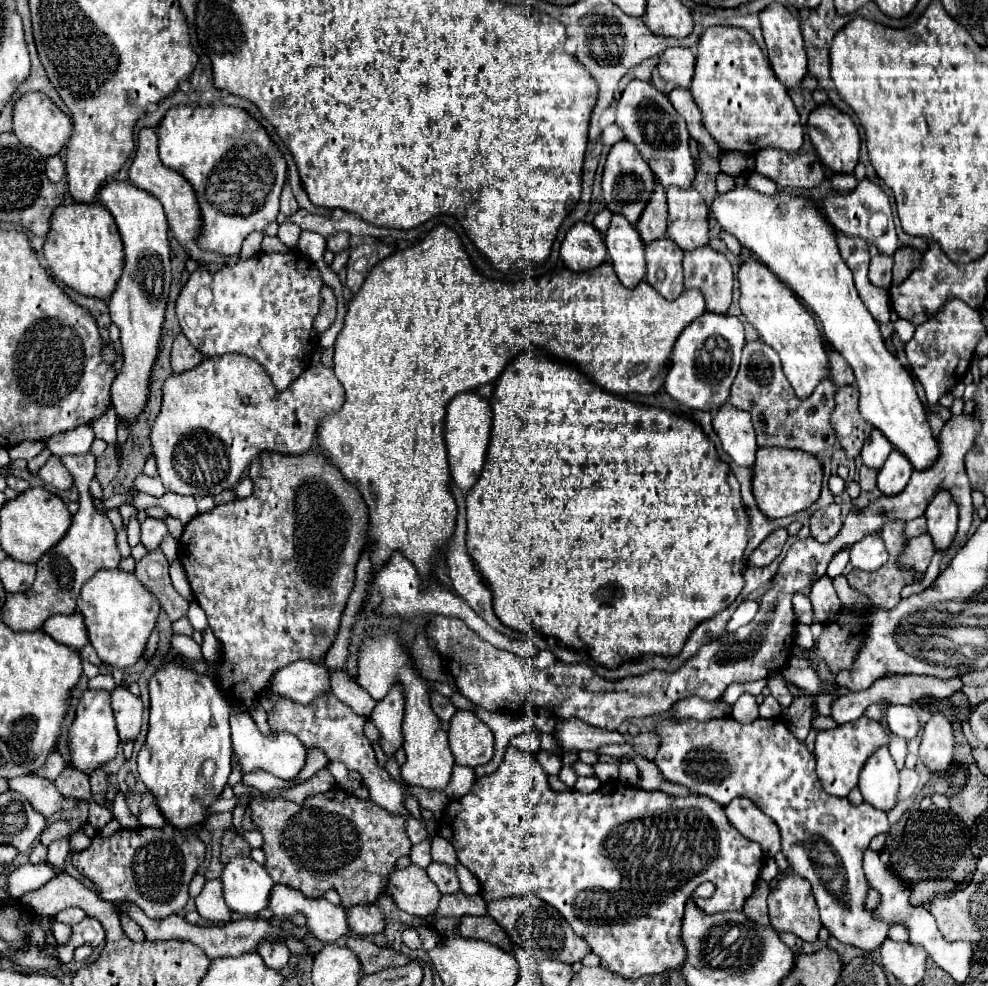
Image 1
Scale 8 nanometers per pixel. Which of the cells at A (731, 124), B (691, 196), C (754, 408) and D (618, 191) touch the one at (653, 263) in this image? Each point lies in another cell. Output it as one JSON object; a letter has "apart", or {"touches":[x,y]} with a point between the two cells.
{"A":"apart","B":{"touches":[675,242]},"C":"apart","D":"apart"}

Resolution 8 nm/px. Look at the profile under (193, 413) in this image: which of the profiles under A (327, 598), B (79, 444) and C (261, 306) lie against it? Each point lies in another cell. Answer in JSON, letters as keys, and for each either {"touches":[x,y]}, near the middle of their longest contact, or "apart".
{"A":{"touches":[279,452]},"B":"apart","C":{"touches":[262,368]}}

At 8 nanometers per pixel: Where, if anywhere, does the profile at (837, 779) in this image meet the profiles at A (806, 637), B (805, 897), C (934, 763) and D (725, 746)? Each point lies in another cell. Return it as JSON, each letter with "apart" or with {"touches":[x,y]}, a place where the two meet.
{"A":"apart","B":"apart","C":"apart","D":{"touches":[821,782]}}

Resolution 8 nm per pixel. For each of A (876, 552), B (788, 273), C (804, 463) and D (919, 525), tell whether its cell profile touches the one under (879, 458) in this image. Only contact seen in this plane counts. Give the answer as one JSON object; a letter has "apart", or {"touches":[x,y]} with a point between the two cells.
{"A":"apart","B":{"touches":[884,436]},"C":"apart","D":"apart"}

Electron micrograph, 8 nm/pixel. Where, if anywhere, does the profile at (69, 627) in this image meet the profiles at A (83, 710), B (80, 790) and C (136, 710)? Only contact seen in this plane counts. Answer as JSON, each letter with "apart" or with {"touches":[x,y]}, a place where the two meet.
{"A":"apart","B":"apart","C":"apart"}

